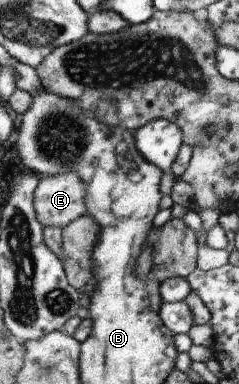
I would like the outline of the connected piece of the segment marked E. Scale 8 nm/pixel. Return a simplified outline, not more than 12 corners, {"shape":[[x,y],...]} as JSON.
{"shape":[[78,171],[45,176],[35,192],[44,228],[88,213]]}

